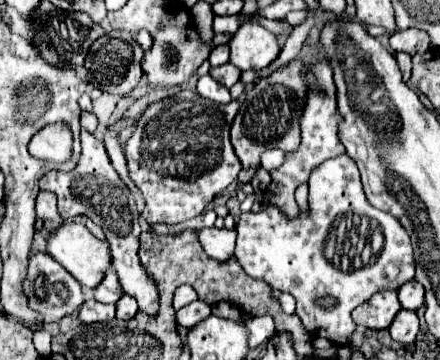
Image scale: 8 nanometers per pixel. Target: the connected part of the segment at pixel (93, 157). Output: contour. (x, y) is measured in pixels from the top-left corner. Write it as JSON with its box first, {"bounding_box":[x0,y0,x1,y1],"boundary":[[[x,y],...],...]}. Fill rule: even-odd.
{"bounding_box":[38,129,158,315],"boundary":[[[86,129],[80,131],[80,143],[82,143],[82,155],[74,171],[50,171],[38,181],[38,185],[44,191],[56,193],[58,213],[62,215],[64,221],[70,221],[76,215],[88,215],[96,225],[104,229],[106,239],[110,243],[112,267],[118,273],[122,289],[138,301],[142,311],[154,315],[158,311],[158,293],[154,281],[146,277],[138,261],[140,225],[138,225],[138,209],[134,197],[118,177],[116,169],[110,165],[110,157],[104,149],[104,143],[98,141],[94,135],[90,135]]]}

